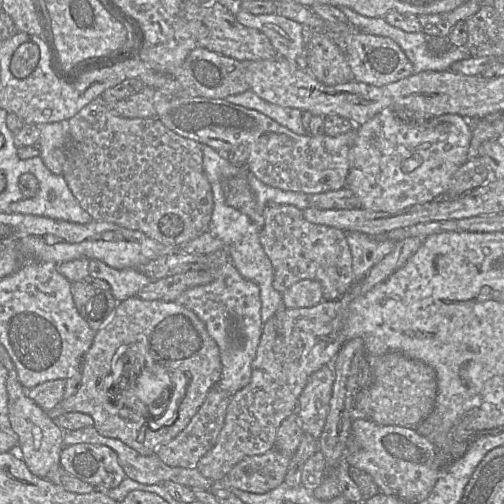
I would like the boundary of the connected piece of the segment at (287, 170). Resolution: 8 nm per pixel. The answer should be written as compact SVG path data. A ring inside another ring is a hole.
M180 95L158 105L156 119L176 134L228 155L240 145L248 150L248 172L264 184L307 195L344 187L349 173L349 153L355 129L338 136L298 135L264 114L225 99Z

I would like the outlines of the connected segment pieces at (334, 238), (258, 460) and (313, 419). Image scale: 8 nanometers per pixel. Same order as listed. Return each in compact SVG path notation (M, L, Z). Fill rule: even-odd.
M269 203L263 208L262 213L264 222L259 229L259 241L272 264L274 270L273 286L280 294L283 294L296 282L310 279L321 284L323 300L335 301L344 296L355 284L351 252L342 230L308 222L304 218L302 210L293 205Z
M275 448L264 454L247 457L219 482L225 489L266 493L284 482L291 457Z
M332 364L314 372L299 396L296 413L304 433L319 439L325 426L335 382Z

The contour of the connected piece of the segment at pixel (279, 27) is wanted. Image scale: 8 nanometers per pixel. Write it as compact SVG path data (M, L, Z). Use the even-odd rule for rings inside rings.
M234 10L234 15L241 25L264 33L280 58L300 67L300 58L304 56L306 46L306 29L301 24L277 14L253 15Z

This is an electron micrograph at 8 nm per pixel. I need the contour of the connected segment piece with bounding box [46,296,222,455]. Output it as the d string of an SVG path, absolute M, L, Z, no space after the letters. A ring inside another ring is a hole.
M134 296L119 302L110 320L95 332L93 343L82 361L82 379L77 392L59 402L46 413L52 420L69 412L88 414L94 421L93 427L104 437L119 439L141 455L152 455L161 445L171 441L185 429L204 403L210 389L217 385L221 372L222 364L219 348L208 334L205 324L194 312L177 302L143 300ZM144 371L148 371L152 375L163 375L164 378L170 379L174 378L174 376L181 377L181 375L184 375L187 379L185 394L178 404L178 408L176 403L174 412L171 411L172 402L167 412L169 417L173 418L170 424L162 425L166 422L154 424L137 415L134 417L122 417L118 414L121 408L116 404L114 398L118 396L115 390L119 383L125 377L129 377L134 373L140 374Z

